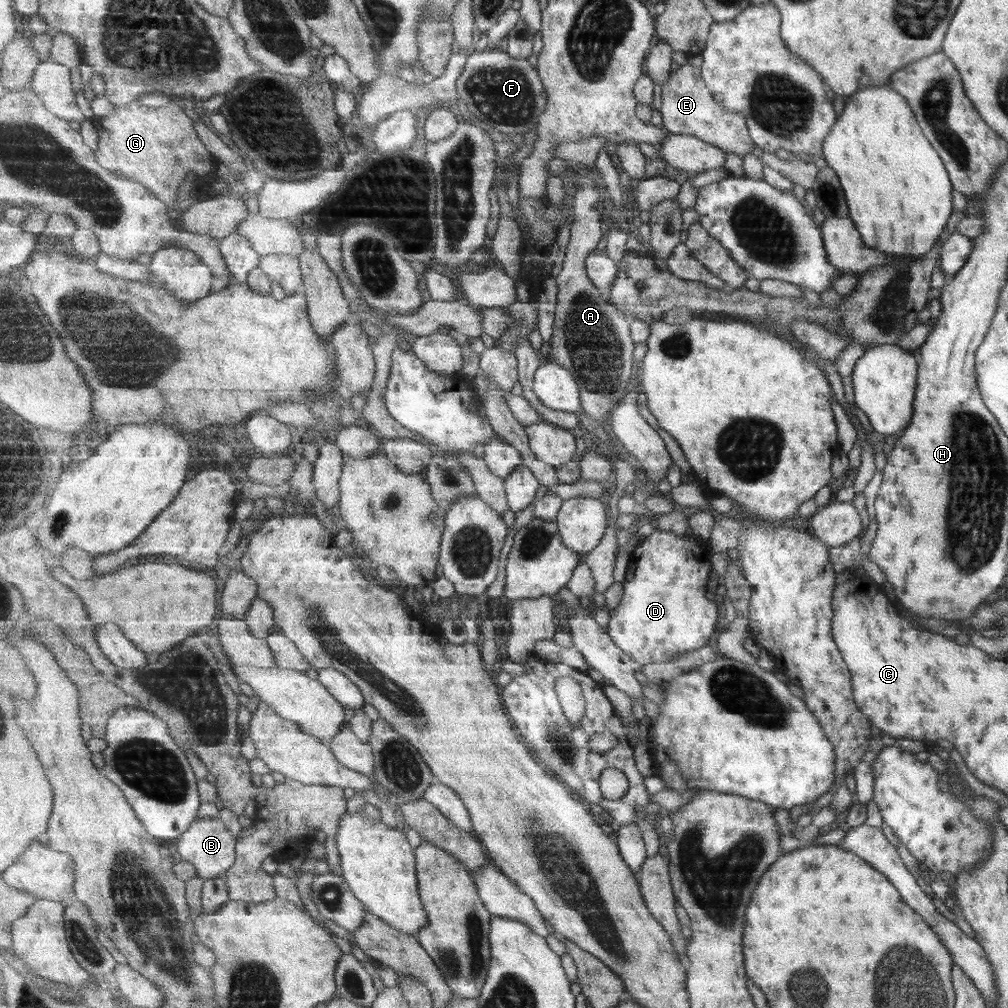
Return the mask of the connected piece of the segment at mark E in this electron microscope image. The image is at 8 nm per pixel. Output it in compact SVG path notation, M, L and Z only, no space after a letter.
M681 64L670 74L670 81L661 86L661 112L664 126L671 133L678 135L693 135L726 153L734 153L743 158L755 147L748 132L747 121L743 114L725 109L713 97L712 89L708 87L702 77L702 67Z

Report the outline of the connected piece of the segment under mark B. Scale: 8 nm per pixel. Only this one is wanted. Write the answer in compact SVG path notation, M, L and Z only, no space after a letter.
M215 817L196 818L192 822L187 832L180 836L176 846L176 850L181 854L181 859L191 862L197 869L198 876L204 879L214 879L224 876L225 873L236 863L236 836L231 834L230 830L223 825L221 819Z

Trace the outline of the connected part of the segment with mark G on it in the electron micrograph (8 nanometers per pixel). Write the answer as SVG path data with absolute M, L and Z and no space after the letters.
M173 101L160 108L147 108L139 102L119 106L113 103L113 114L99 118L101 122L101 148L93 153L102 168L144 184L159 200L166 203L179 197L179 188L185 185L189 172L194 173L194 180L199 178L215 178L215 170L219 160L203 144L196 132L191 114L187 114Z

